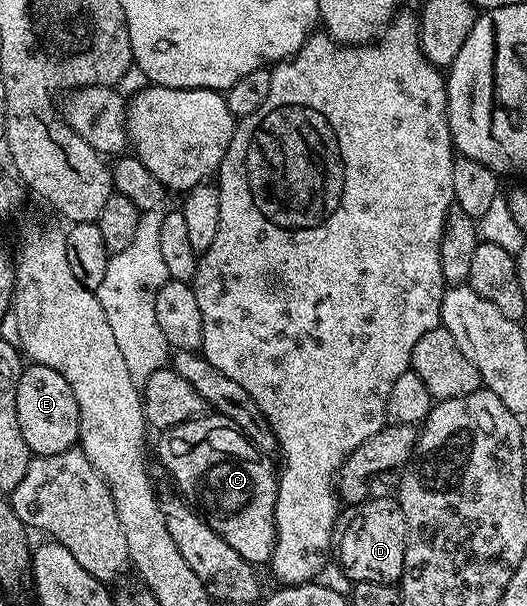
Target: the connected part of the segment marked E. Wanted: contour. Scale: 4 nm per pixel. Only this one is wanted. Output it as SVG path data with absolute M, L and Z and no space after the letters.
M33 362L27 363L19 371L18 385L16 386L16 422L20 422L20 434L24 434L24 442L28 450L35 456L60 454L64 450L75 447L78 442L78 407L76 396L72 394L72 386L52 366L44 366Z

